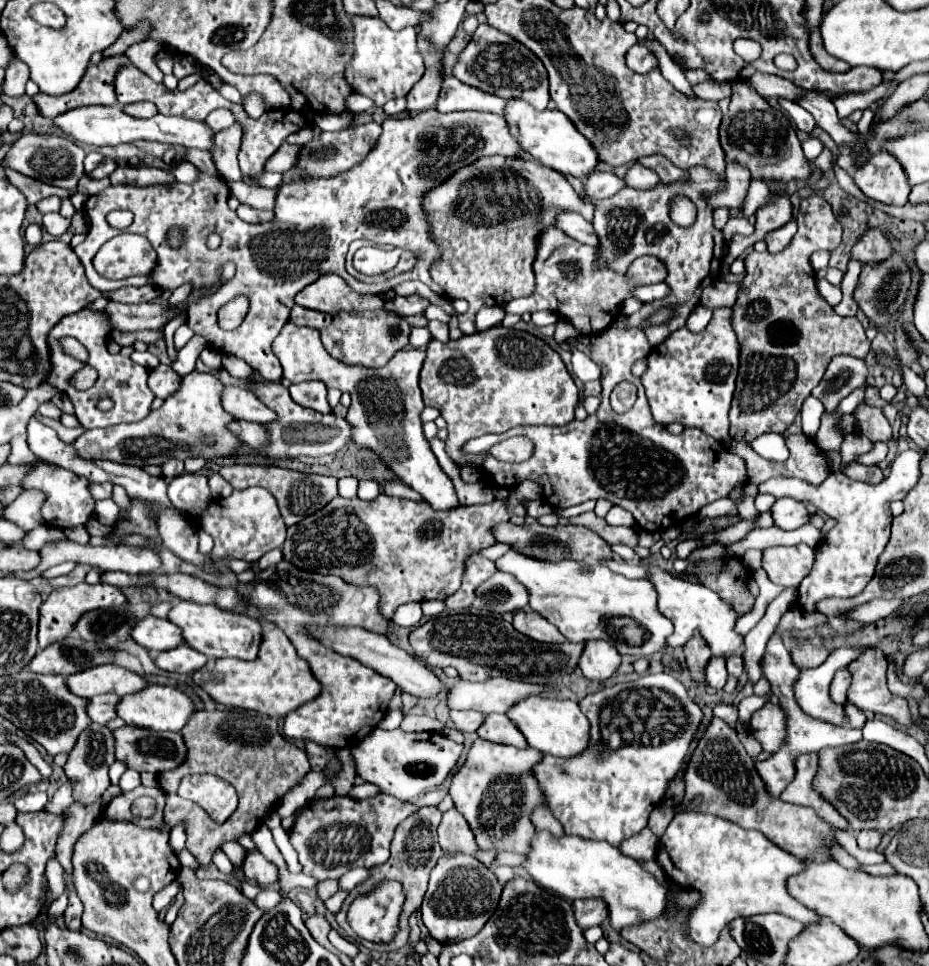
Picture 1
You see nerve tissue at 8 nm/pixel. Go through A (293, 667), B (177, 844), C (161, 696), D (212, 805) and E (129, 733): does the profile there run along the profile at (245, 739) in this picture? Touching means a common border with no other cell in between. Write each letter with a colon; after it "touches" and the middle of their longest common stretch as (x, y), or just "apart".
A: touches (257, 712)
B: touches (184, 831)
C: touches (188, 720)
D: touches (200, 806)
E: touches (186, 749)

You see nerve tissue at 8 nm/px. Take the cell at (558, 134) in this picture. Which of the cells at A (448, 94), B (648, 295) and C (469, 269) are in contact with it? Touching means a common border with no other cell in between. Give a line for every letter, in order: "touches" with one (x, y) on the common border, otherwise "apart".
A: touches (505, 109)
B: apart
C: touches (547, 166)

